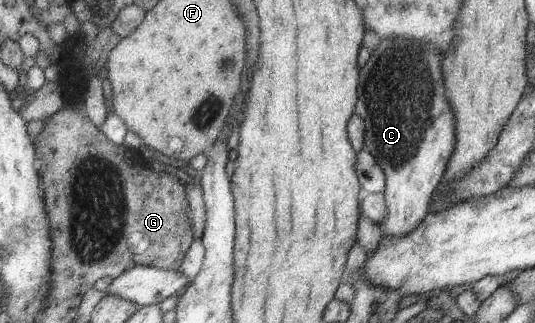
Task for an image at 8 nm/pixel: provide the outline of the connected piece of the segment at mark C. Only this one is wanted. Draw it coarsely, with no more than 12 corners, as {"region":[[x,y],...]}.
{"region":[[382,40],[360,70],[383,236],[431,212],[456,144],[438,52]]}

